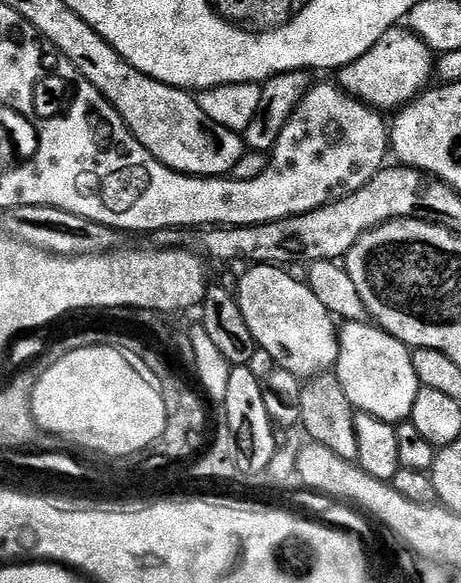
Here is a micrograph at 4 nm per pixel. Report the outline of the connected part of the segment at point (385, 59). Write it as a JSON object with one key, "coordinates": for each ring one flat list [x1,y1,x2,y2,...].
{"coordinates":[[393,28,386,32,358,60,338,71,338,85,345,94,381,112,399,111,408,105,429,85,428,77,434,74,434,51,407,28]]}

